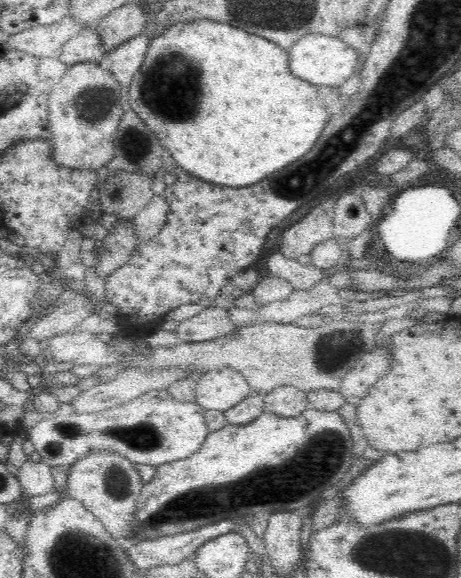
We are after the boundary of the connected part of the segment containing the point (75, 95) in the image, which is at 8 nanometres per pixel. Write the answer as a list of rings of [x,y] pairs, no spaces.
[[[79,62],[70,66],[63,78],[50,90],[48,109],[48,131],[52,145],[52,159],[57,166],[69,169],[99,170],[105,166],[116,153],[116,144],[113,142],[118,136],[118,124],[123,116],[126,101],[126,89],[111,74],[106,63]]]

